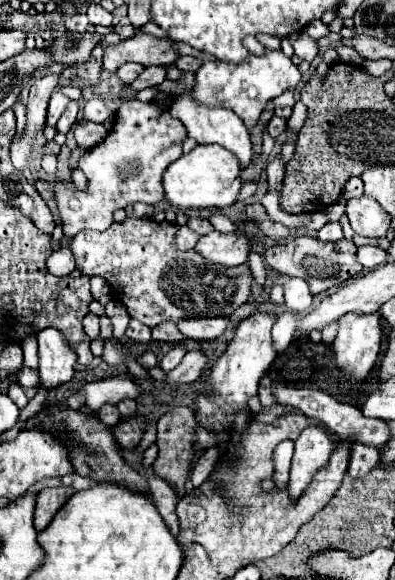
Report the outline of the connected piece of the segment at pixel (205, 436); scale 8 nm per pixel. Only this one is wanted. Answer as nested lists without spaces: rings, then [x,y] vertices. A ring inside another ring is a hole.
[[[175,406],[173,410],[165,412],[157,422],[157,446],[159,446],[159,458],[153,462],[153,472],[167,482],[173,484],[173,488],[179,492],[179,496],[185,494],[185,480],[189,462],[193,460],[195,452],[201,452],[215,444],[215,436],[207,432],[205,428],[199,428],[195,414],[187,406]]]

